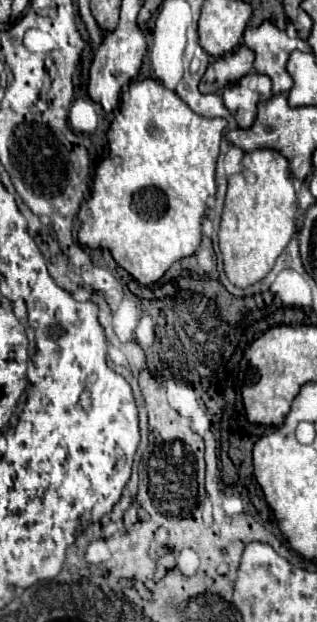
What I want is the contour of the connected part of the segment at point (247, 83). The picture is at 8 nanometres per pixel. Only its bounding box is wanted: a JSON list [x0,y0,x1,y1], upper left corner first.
[222,72,272,130]

